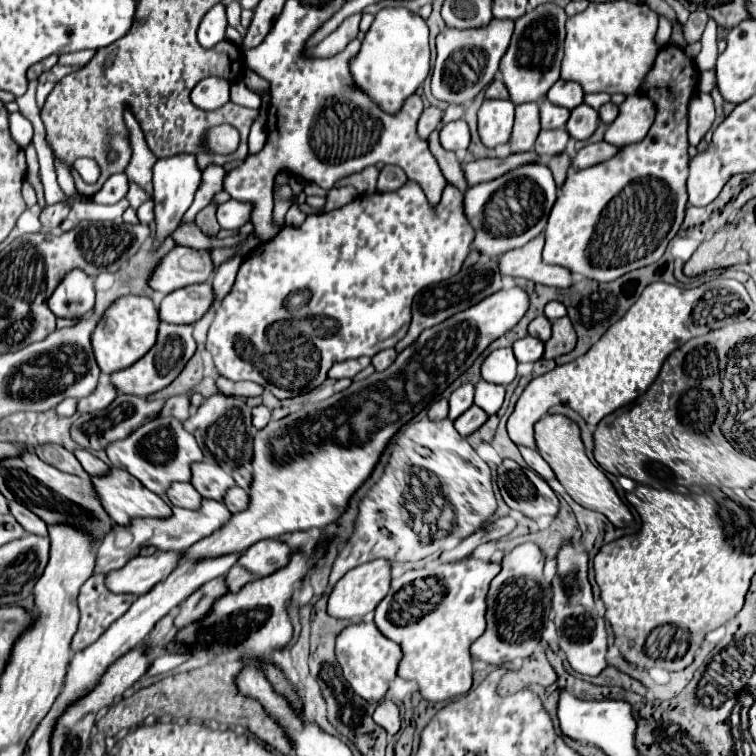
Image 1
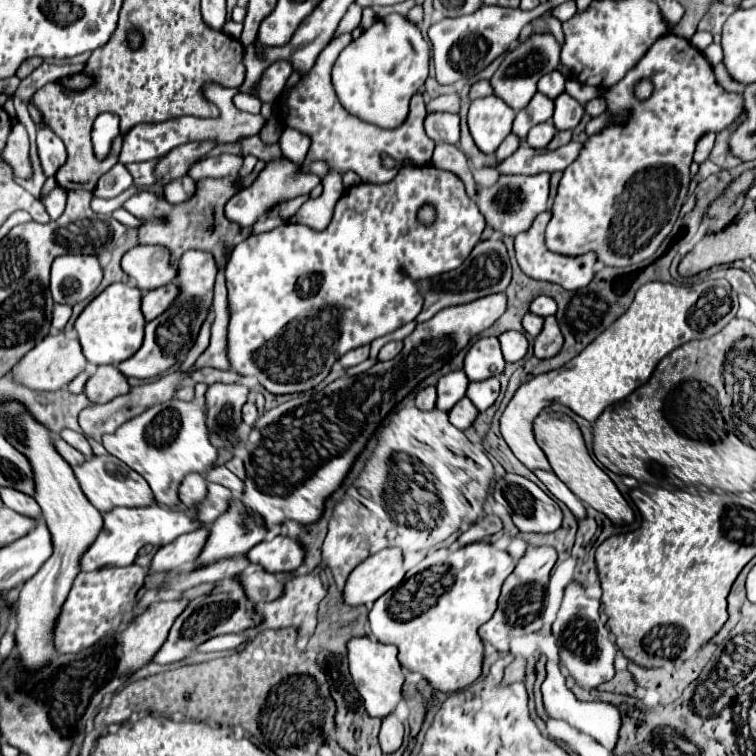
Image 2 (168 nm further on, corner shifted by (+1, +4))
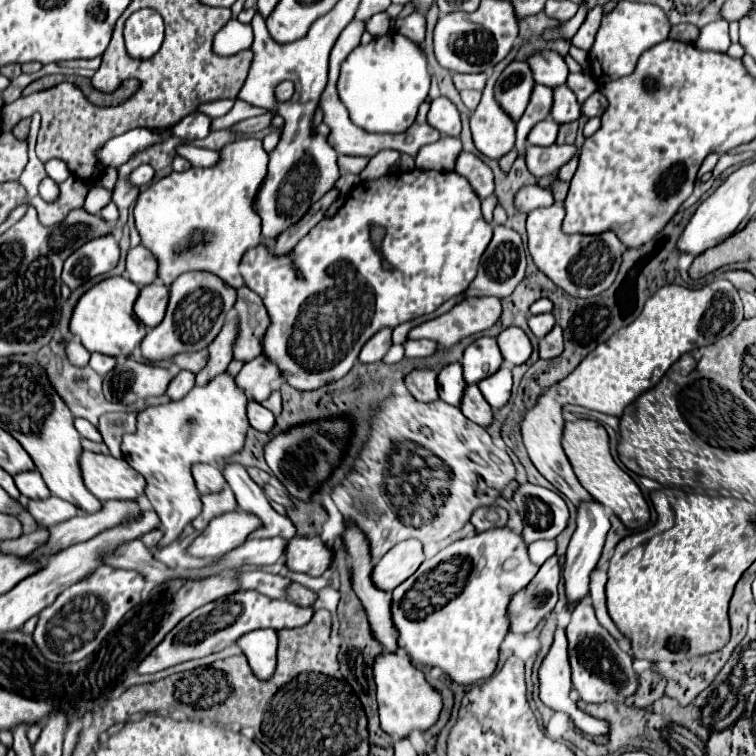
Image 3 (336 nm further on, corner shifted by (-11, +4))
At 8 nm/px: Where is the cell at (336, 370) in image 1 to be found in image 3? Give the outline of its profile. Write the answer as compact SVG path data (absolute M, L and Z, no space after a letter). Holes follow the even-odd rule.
M382 328L364 344L358 358L360 362L378 362L384 358L390 346L392 346L392 328Z

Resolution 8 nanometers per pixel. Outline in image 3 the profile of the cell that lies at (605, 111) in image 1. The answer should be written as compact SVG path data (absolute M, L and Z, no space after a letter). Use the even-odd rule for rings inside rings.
M594 92L594 94L582 104L582 114L588 116L588 118L592 118L592 116L602 116L604 110L606 110L606 106L608 106L606 98L604 98L600 92Z

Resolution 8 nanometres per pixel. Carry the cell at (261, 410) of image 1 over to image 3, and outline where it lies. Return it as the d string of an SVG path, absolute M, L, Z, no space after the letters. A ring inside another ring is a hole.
M258 402L248 404L248 420L250 420L250 426L260 430L260 432L270 432L274 428L274 424L276 424L274 414L268 408L264 408L262 404L258 404Z

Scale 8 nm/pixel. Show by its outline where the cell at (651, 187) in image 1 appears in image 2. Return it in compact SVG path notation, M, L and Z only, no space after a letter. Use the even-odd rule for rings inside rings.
M670 32L658 38L644 58L602 96L606 98L610 112L630 112L632 116L624 126L608 126L600 134L590 136L580 152L580 158L576 158L576 162L564 170L550 210L552 218L546 228L546 246L554 254L562 256L584 256L594 252L596 260L604 266L622 268L650 258L670 234L686 200L696 140L706 132L718 132L732 124L742 112L744 104L742 94L728 94L720 90L712 68L700 50L692 48L686 38ZM640 80L650 80L654 84L654 92L648 100L638 100L634 94Z

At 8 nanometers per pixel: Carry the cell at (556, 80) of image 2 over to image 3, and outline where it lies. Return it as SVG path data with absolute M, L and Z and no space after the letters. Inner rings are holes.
M542 50L538 54L528 56L526 62L528 62L530 70L532 70L534 82L544 84L548 88L566 84L568 66L566 66L564 58L558 52L554 52L554 50Z

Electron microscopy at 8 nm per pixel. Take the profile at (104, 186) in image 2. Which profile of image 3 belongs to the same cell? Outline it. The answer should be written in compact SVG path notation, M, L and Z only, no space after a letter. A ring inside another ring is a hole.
M140 166L136 172L130 174L130 182L136 186L144 186L154 178L154 168L152 166Z

